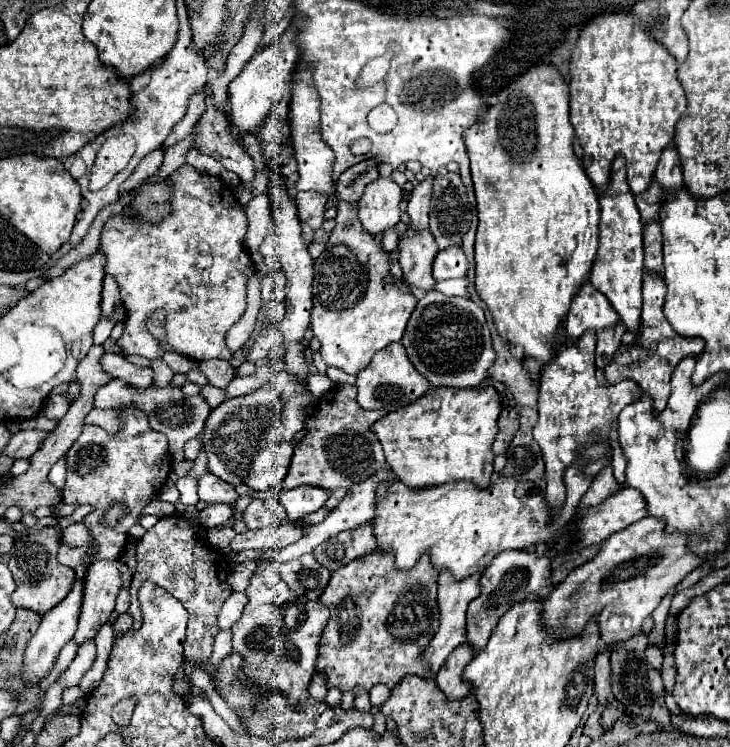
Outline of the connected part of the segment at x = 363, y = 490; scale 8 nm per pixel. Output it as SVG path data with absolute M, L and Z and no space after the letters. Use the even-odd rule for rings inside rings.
M383 468L383 470L379 470L375 476L371 476L369 480L365 480L365 482L361 482L361 484L355 484L355 486L347 492L347 496L343 498L343 502L339 502L339 506L333 508L333 510L327 514L327 518L325 518L323 522L319 522L319 524L315 524L315 526L309 526L309 528L305 530L305 534L303 534L295 544L291 544L291 546L285 548L285 556L287 556L287 558L299 558L299 556L303 556L305 552L313 552L319 544L323 544L325 540L333 538L335 534L345 532L345 530L355 530L355 528L359 528L361 524L367 524L367 522L373 518L375 486L377 486L377 482L381 482L381 480L385 480L385 478L391 478L391 476L393 476L393 472L391 472L389 468Z

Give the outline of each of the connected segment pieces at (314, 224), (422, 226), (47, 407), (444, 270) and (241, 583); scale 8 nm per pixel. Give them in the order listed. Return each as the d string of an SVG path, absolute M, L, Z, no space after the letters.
M297 192L295 194L295 206L301 224L311 226L313 231L319 230L323 224L323 210L325 210L327 198L315 192Z
M427 176L423 182L419 182L413 188L409 206L407 206L407 214L409 214L409 222L407 226L413 232L423 232L429 230L429 200L431 200L431 182L433 176Z
M67 392L67 396L51 394L51 396L45 400L45 404L43 404L43 414L45 414L45 418L59 422L59 420L65 416L65 412L69 410L71 400L73 400L73 394L71 394L71 392Z
M449 246L447 250L439 250L433 260L433 278L447 280L447 278L463 278L469 270L465 252L459 246Z
M243 562L239 566L233 566L231 572L229 572L229 578L227 578L227 584L235 590L235 592L245 592L247 584L249 584L249 578L253 576L253 570L255 570L255 562Z

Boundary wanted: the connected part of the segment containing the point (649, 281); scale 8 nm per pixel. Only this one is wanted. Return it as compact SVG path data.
M645 274L643 280L643 312L641 312L641 338L639 344L629 346L629 364L623 368L623 372L619 370L621 378L629 378L635 380L639 384L639 388L643 390L643 394L647 394L653 400L653 408L655 412L663 412L669 400L669 380L673 370L677 368L677 364L687 358L687 356L699 356L705 348L701 338L683 338L679 334L675 334L675 330L671 328L671 324L667 322L667 318L663 318L663 302L667 288L663 278L659 278L657 274Z

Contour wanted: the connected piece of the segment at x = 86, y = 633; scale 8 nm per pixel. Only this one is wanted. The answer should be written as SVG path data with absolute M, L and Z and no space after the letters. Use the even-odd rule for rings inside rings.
M121 560L93 562L83 578L83 602L79 614L79 628L73 636L75 644L93 640L101 624L105 624L115 608L115 598L121 588L117 566Z

